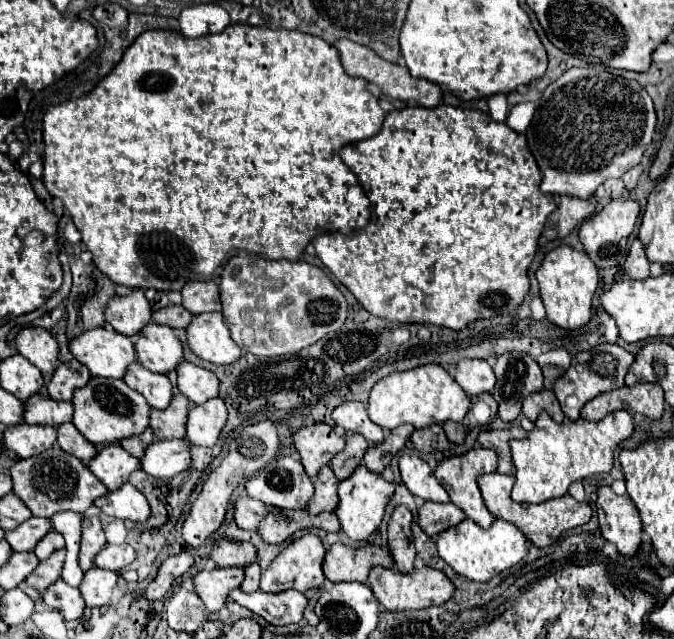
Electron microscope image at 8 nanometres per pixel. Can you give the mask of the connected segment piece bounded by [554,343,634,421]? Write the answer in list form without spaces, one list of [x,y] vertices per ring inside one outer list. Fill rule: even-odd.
[[[600,343],[596,345],[594,349],[588,349],[588,351],[580,351],[572,357],[572,363],[570,367],[558,377],[558,381],[554,383],[554,393],[562,405],[562,411],[566,413],[568,419],[576,421],[580,417],[580,409],[584,407],[586,401],[594,399],[596,395],[604,393],[604,391],[610,391],[610,389],[620,389],[624,387],[624,375],[628,371],[628,367],[632,365],[634,361],[634,355],[628,353],[626,349],[622,349],[620,345],[616,343]],[[568,397],[576,397],[578,399],[578,405],[576,407],[568,407],[566,405],[566,399]]]

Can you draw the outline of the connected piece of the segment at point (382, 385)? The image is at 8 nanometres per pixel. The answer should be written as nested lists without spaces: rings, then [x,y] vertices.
[[[420,365],[408,371],[394,371],[380,379],[368,399],[368,415],[384,431],[390,431],[402,423],[410,423],[416,429],[424,429],[444,421],[462,421],[470,409],[470,399],[448,371],[440,365]]]

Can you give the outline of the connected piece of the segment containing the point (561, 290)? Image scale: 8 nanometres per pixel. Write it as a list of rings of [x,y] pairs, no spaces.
[[[560,245],[546,253],[542,265],[536,271],[540,283],[540,297],[546,307],[546,317],[562,329],[580,329],[590,321],[592,295],[598,287],[598,267],[584,251],[576,251],[570,245]]]

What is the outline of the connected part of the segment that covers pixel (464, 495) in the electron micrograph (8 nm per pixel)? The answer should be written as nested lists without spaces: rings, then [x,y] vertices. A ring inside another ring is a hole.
[[[474,447],[474,449],[470,449],[470,451],[466,451],[466,453],[462,453],[462,455],[452,455],[452,457],[446,457],[446,459],[442,459],[440,463],[438,463],[438,467],[434,469],[434,475],[436,475],[436,479],[440,481],[440,485],[446,489],[446,493],[450,495],[450,501],[456,505],[456,507],[460,507],[464,513],[466,513],[466,517],[470,517],[472,521],[476,521],[480,527],[490,527],[492,525],[492,521],[494,521],[494,517],[492,517],[492,513],[486,509],[486,505],[484,505],[484,499],[482,499],[482,495],[480,495],[480,489],[478,489],[478,477],[482,475],[482,473],[492,473],[492,471],[496,471],[496,453],[494,451],[490,451],[490,449],[484,449],[484,447]]]

